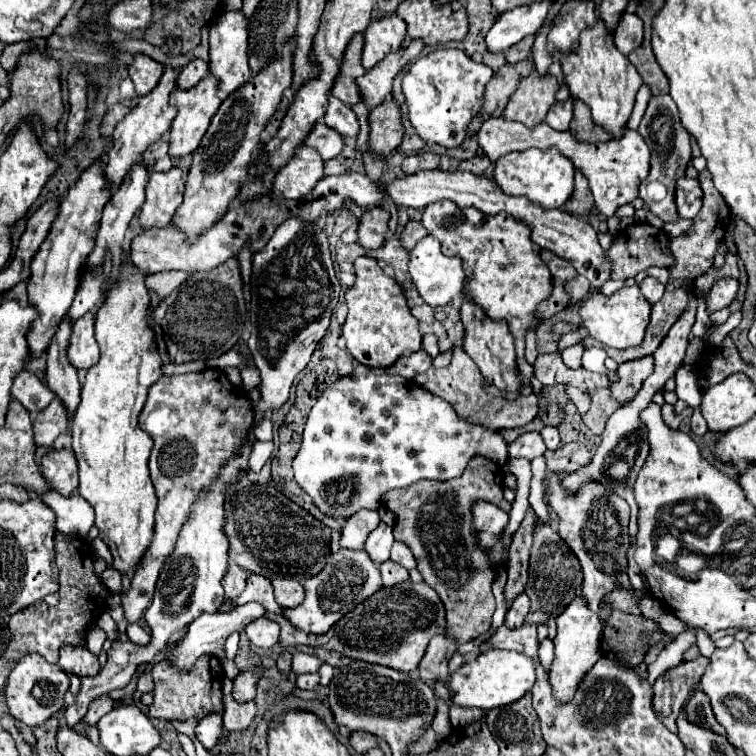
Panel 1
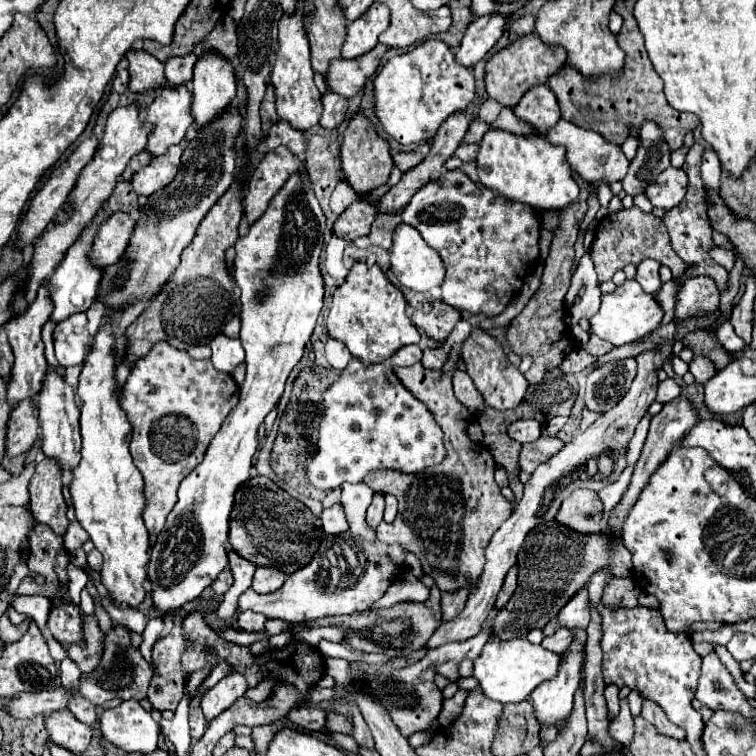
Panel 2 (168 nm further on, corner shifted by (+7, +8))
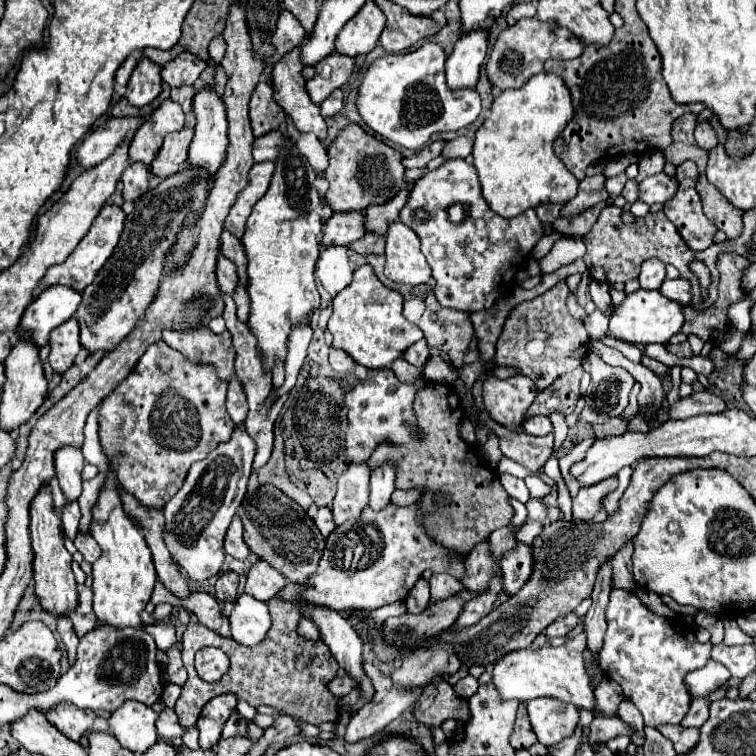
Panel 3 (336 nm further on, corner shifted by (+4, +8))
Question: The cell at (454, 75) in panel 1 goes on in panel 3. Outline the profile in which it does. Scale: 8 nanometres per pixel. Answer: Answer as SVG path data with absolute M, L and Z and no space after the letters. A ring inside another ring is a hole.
M424 42L408 54L378 58L366 70L358 90L356 104L362 120L386 140L410 150L420 150L434 134L462 130L472 124L480 114L480 96L474 88L452 90L446 84L446 58L446 52L434 42Z

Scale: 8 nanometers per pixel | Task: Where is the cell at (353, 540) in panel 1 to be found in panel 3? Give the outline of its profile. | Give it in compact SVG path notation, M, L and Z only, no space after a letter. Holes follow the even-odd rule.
M318 508L316 516L314 516L314 522L316 522L318 530L320 530L324 536L328 536L330 532L334 532L334 528L336 528L336 524L334 524L334 514L332 514L330 508Z

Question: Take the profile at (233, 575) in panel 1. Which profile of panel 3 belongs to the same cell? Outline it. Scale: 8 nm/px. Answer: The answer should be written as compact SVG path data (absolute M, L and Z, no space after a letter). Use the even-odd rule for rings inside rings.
M224 572L216 582L216 598L232 602L236 600L236 588L238 588L238 574L236 572Z

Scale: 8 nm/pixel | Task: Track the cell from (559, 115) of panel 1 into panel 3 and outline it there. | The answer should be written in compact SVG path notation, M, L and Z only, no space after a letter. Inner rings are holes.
M536 74L530 78L522 90L504 90L496 96L492 104L490 118L478 128L476 140L474 140L474 166L480 176L482 184L482 196L488 202L488 206L498 212L504 218L512 218L522 214L528 208L536 208L538 204L554 202L554 204L566 204L570 202L578 192L578 180L574 174L566 170L562 160L554 156L554 140L558 134L562 134L564 126L568 124L568 116L572 116L572 102L570 92L566 84L556 74Z

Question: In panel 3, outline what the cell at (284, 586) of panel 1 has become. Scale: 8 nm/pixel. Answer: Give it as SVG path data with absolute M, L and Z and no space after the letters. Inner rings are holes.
M264 560L254 562L254 566L248 570L246 594L254 596L256 600L268 602L282 586L286 586L286 578Z

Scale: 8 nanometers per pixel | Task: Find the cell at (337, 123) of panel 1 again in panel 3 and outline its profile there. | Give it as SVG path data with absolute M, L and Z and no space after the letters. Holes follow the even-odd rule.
M334 90L334 94L330 94L330 98L326 98L320 104L320 110L322 110L324 118L330 118L330 116L338 114L342 110L342 106L344 106L344 102L342 102L342 90Z

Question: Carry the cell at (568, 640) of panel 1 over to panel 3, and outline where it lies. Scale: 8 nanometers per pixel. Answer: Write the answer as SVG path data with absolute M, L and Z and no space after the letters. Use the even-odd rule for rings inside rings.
M536 698L526 702L532 728L542 746L552 746L570 736L578 726L578 708L554 698Z

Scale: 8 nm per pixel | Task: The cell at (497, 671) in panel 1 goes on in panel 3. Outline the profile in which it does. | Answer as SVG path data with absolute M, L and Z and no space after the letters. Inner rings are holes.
M578 634L560 648L544 646L538 650L524 648L524 650L508 652L494 662L492 682L504 700L516 698L526 702L532 698L548 696L548 698L572 702L578 708L594 710L594 692L590 690L590 676L586 674L586 664L582 656L584 648L586 648L586 640L582 638L582 634Z

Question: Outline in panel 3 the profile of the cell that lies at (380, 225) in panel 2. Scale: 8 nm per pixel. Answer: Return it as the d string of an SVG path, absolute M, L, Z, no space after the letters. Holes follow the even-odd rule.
M368 232L364 238L350 244L350 248L360 254L384 254L384 246L386 246L386 238L374 232Z

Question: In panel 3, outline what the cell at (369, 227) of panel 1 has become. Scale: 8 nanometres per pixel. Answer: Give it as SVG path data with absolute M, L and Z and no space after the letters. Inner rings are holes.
M336 212L328 218L324 226L322 244L324 246L348 246L366 234L366 214L364 212Z

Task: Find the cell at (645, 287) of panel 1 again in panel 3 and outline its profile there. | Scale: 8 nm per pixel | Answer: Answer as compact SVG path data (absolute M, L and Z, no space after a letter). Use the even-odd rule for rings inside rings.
M652 258L652 260L646 260L642 264L642 272L640 272L638 280L640 280L640 286L644 290L660 288L662 282L664 282L664 278L666 278L666 270L664 270L664 262L662 260Z

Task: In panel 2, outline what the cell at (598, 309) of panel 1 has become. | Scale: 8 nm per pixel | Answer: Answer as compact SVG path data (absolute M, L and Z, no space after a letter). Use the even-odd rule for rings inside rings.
M627 280L613 294L605 294L601 298L601 308L591 318L591 330L593 334L611 342L613 346L623 346L647 338L661 326L661 320L663 320L663 308L655 300L655 296L643 292L643 288L635 280Z

